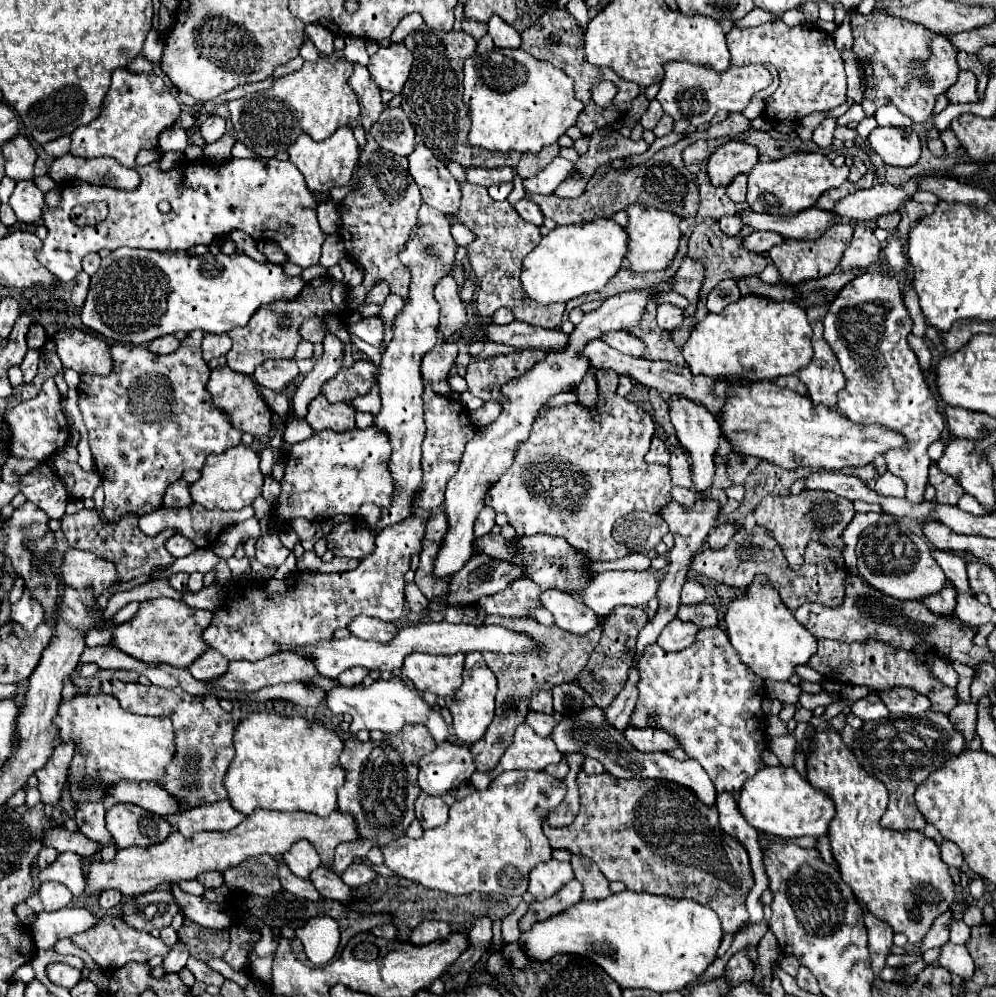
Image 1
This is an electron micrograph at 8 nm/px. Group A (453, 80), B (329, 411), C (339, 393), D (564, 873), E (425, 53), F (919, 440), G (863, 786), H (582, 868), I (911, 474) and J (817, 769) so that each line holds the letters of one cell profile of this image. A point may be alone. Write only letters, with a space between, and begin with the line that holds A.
A E
B
C
D
F I
G J
H

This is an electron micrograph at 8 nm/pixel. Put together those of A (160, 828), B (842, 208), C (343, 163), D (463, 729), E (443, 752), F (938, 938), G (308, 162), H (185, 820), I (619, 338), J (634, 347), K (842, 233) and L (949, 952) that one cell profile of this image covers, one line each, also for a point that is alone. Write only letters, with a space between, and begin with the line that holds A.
A
B
C G
D
E
F
H
I J
K
L

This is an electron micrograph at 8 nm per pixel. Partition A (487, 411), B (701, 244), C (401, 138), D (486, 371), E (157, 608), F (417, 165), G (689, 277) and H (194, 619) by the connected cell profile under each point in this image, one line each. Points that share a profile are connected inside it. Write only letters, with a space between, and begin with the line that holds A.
A
B
C
D
E H
F
G

